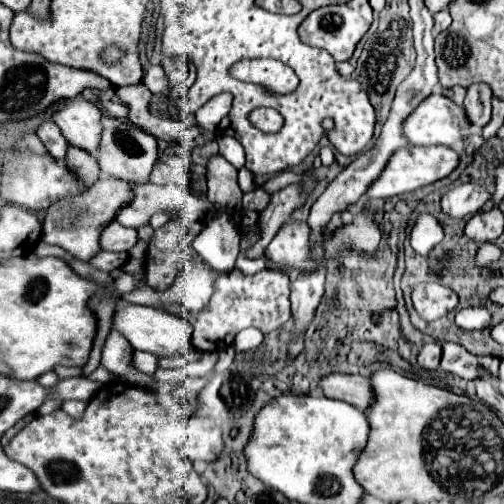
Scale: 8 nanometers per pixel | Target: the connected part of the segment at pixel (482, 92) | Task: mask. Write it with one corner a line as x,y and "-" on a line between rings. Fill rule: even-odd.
479,82
467,88
467,96
463,102
463,108
467,110
467,114
471,114
471,124
475,126
485,126
491,118
491,100
493,100
493,92
489,88
489,84

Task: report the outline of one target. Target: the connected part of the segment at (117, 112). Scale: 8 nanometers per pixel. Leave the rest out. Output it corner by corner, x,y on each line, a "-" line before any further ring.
101,102
101,108
103,108
103,112
107,114
107,116
117,116
117,118
125,118
127,116
127,106
125,104
121,104
121,102

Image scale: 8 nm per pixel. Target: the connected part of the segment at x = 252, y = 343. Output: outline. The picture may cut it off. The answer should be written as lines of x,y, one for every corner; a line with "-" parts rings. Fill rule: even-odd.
247,328
247,330
241,330
237,336
235,336
235,350
237,352
243,352
243,350
251,350
251,348
257,348
259,344
263,342
263,334
259,330
253,330
253,328

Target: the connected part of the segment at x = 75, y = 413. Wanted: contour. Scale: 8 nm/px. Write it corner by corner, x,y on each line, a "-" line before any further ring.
69,400
69,402
65,402
63,406
61,406
71,418
81,418
83,416
83,412
85,412
85,408
87,408
87,402
77,402
77,400

